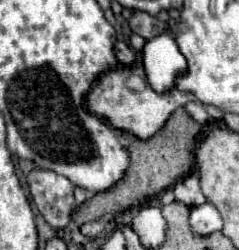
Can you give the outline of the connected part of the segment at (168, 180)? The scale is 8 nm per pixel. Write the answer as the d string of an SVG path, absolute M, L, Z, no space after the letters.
M178 107L170 115L168 123L156 135L152 135L152 139L140 141L140 139L128 137L128 141L130 141L130 145L128 145L130 165L128 165L128 171L124 173L124 179L120 179L120 183L116 183L108 191L96 193L90 199L86 199L80 207L76 207L72 213L72 221L80 227L86 221L100 219L106 213L112 213L112 215L118 215L120 211L124 213L128 207L140 203L142 199L154 197L160 191L172 187L178 177L182 177L190 171L190 155L196 147L200 131L202 131L202 125L196 123L182 107Z

